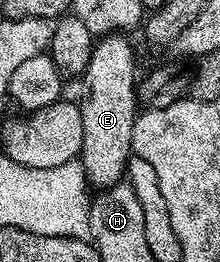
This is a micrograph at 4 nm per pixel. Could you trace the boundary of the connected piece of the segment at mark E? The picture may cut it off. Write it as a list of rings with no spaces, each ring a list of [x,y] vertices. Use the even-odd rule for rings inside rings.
[[[107,35],[95,44],[88,67],[80,74],[82,94],[76,97],[84,129],[80,164],[87,182],[98,191],[123,180],[126,162],[132,156],[132,127],[140,104],[135,97],[134,49],[124,37]]]

